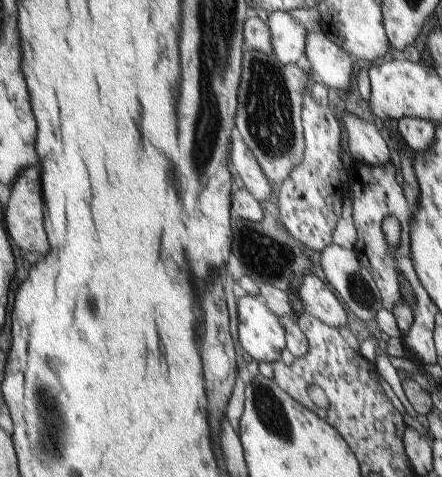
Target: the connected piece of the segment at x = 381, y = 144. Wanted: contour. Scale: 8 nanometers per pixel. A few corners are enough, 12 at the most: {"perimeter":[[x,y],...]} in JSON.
{"perimeter":[[343,113],[348,153],[386,167],[390,149],[374,123]]}

